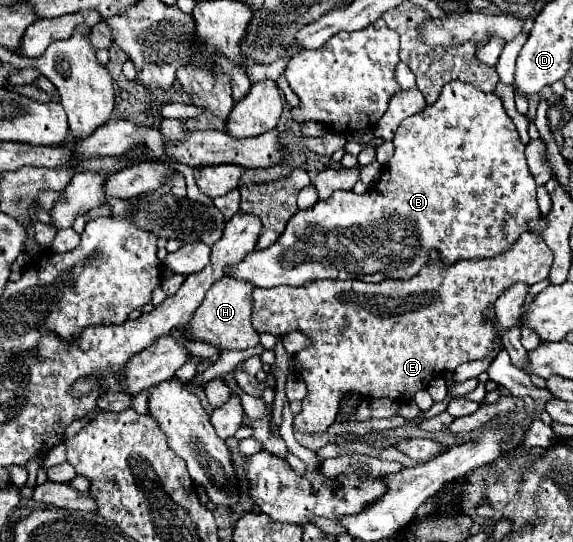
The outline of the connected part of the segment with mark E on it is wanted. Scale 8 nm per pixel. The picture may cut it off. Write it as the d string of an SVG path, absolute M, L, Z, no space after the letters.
M521 233L507 253L491 259L457 261L453 265L441 263L437 253L421 271L409 281L383 279L381 283L365 281L309 281L301 287L273 287L253 291L251 323L257 333L283 335L291 331L301 331L311 337L311 347L303 349L295 361L299 377L307 385L307 397L303 399L303 409L295 415L293 427L297 433L319 435L325 433L333 423L339 403L347 395L359 395L367 399L389 397L393 401L411 401L413 393L427 389L431 379L455 371L461 363L485 359L495 349L495 327L487 321L485 309L497 301L497 297L515 283L539 283L549 277L553 263L553 253L547 243L533 235Z

